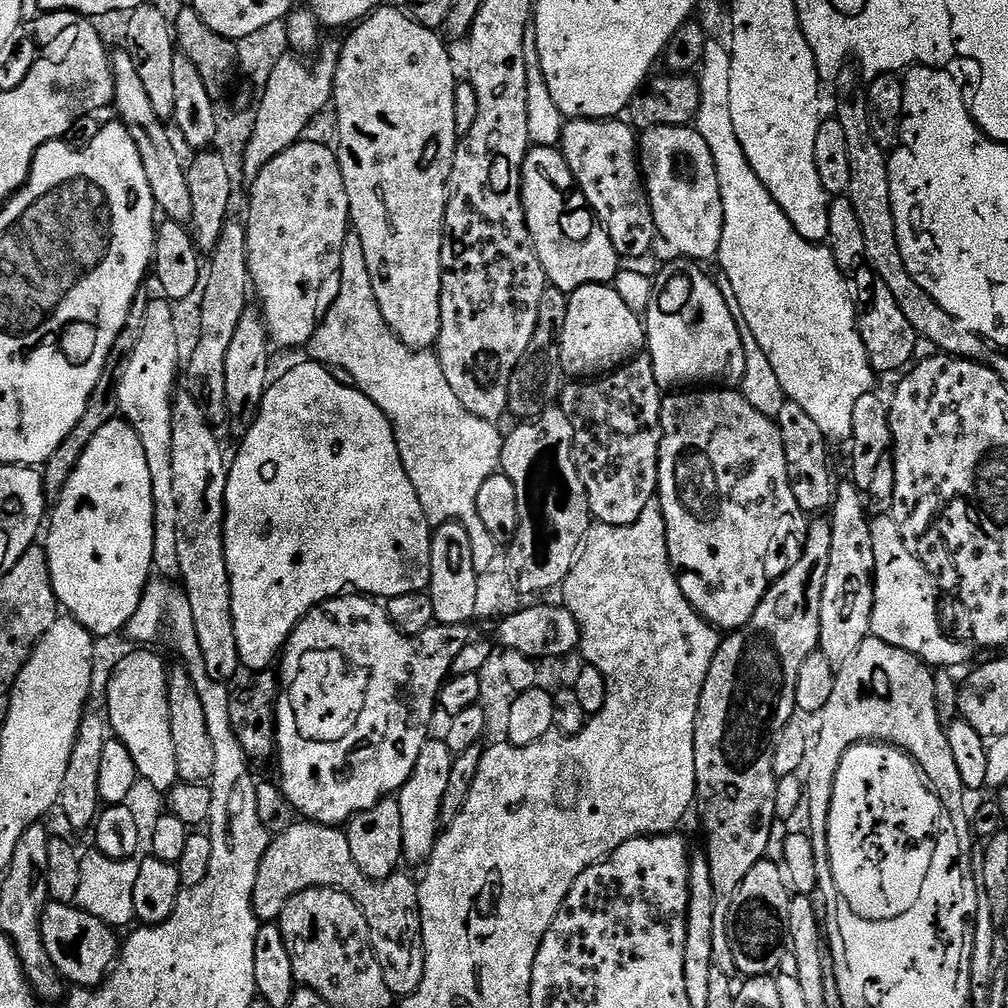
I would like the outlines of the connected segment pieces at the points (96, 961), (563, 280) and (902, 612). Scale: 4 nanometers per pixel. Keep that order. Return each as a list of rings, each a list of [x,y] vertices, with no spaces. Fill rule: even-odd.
[[[45,904],[44,913],[40,916],[40,929],[46,954],[50,954],[61,977],[72,986],[94,988],[103,984],[122,947],[121,941],[116,941],[117,933],[109,924],[70,904]]]
[[[529,147],[522,174],[520,175],[520,197],[524,207],[524,220],[530,230],[532,245],[536,248],[538,258],[544,267],[547,283],[557,292],[575,292],[587,284],[611,285],[616,279],[616,273],[621,271],[621,256],[616,253],[612,240],[604,225],[596,219],[595,212],[589,208],[586,198],[579,190],[567,192],[564,183],[569,183],[572,171],[566,162],[564,153],[559,147],[537,148]]]
[[[882,514],[871,521],[871,537],[874,539],[875,602],[871,614],[871,635],[876,636],[888,645],[898,646],[910,654],[920,657],[925,664],[936,670],[955,670],[959,664],[964,664],[971,658],[972,652],[964,644],[955,644],[950,637],[944,636],[940,629],[940,616],[936,613],[937,581],[926,570],[926,566],[902,542],[902,534],[889,515]]]

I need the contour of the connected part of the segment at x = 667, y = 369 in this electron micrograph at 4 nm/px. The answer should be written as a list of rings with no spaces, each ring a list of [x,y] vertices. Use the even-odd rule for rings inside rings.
[[[680,262],[669,272],[661,271],[654,280],[652,301],[646,313],[648,319],[647,355],[652,357],[654,378],[662,390],[684,390],[689,386],[719,386],[724,390],[736,390],[744,383],[746,374],[746,350],[742,350],[742,338],[738,326],[718,290],[715,279],[703,272],[703,267],[692,262]]]

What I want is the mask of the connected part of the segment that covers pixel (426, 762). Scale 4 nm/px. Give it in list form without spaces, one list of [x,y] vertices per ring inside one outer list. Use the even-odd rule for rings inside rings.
[[[429,738],[422,746],[422,754],[418,754],[418,762],[414,762],[410,778],[400,787],[398,799],[402,810],[402,846],[407,863],[423,865],[432,858],[432,851],[442,831],[442,794],[446,794],[446,786],[450,782],[453,759],[452,751],[443,739]]]

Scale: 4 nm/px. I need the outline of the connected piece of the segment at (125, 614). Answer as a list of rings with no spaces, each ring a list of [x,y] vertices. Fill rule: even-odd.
[[[123,418],[106,422],[94,434],[70,474],[70,482],[66,482],[55,504],[56,509],[53,512],[51,509],[50,523],[46,528],[46,547],[59,607],[63,611],[65,608],[68,611],[65,613],[78,621],[93,637],[123,633],[130,618],[134,618],[134,610],[138,610],[144,587],[154,572],[154,490],[150,465],[146,463],[146,450],[142,450],[138,434],[134,434]]]

